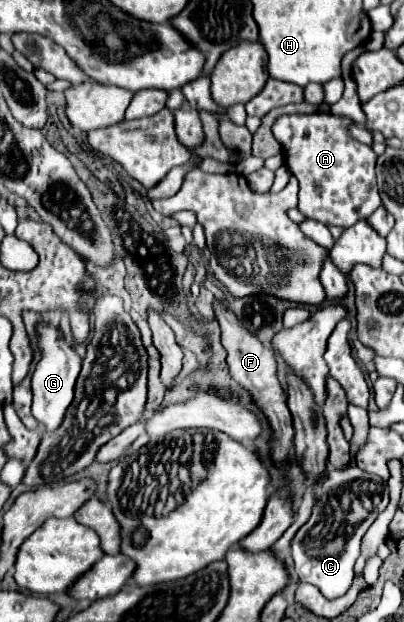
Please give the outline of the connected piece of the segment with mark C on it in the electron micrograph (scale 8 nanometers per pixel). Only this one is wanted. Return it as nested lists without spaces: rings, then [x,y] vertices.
[[[330,468],[310,520],[292,538],[292,556],[300,582],[318,586],[326,598],[342,596],[350,588],[354,576],[354,564],[360,556],[360,540],[386,506],[388,486],[382,478],[366,474],[360,468]]]

